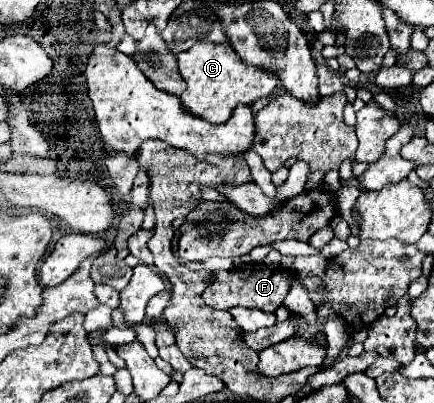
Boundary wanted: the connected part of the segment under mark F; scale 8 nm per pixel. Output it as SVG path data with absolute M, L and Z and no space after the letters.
M246 264L230 270L216 270L214 282L210 282L202 294L204 304L214 310L228 310L232 306L246 306L246 308L258 308L264 312L276 312L290 290L290 276L292 272L282 266L266 266L266 264Z

